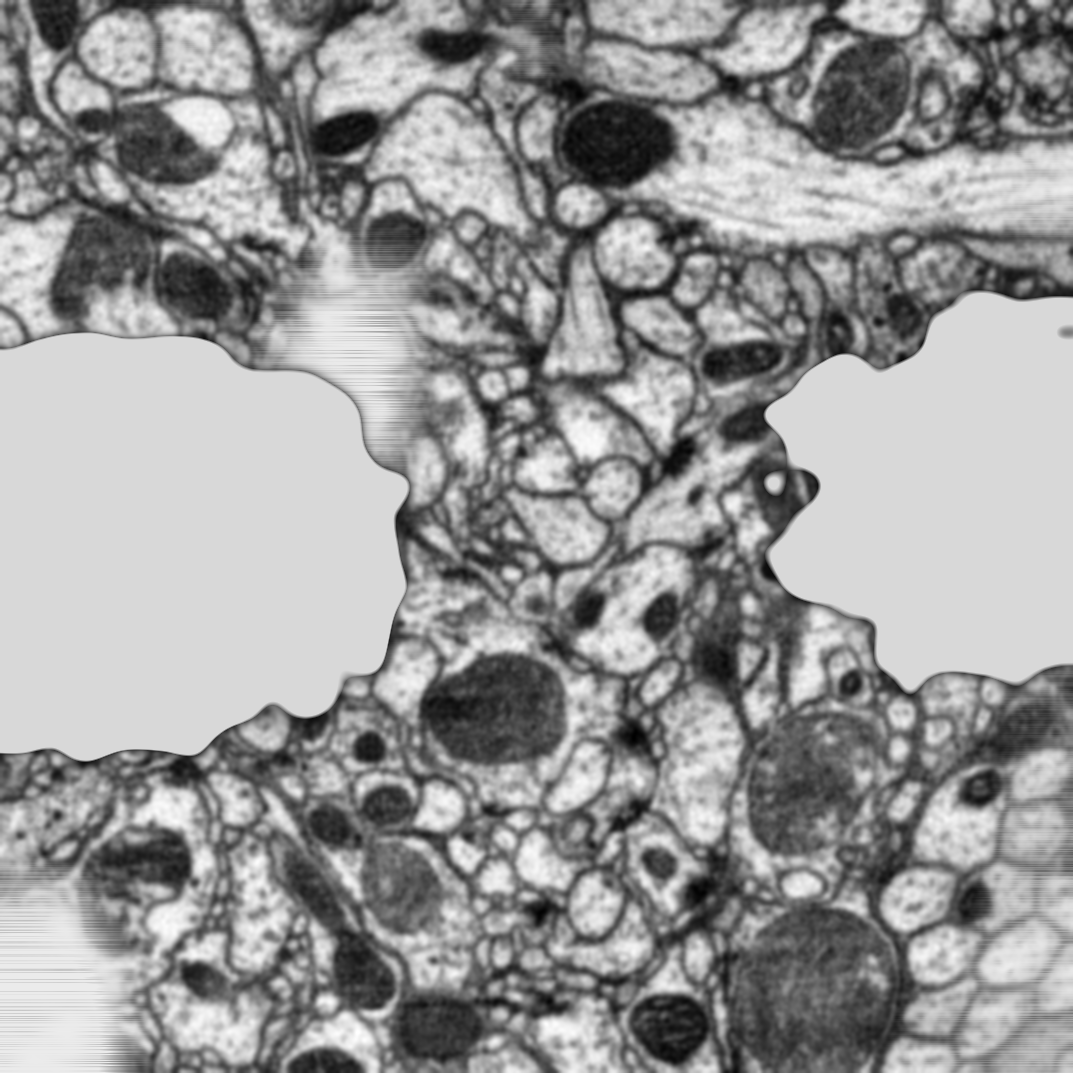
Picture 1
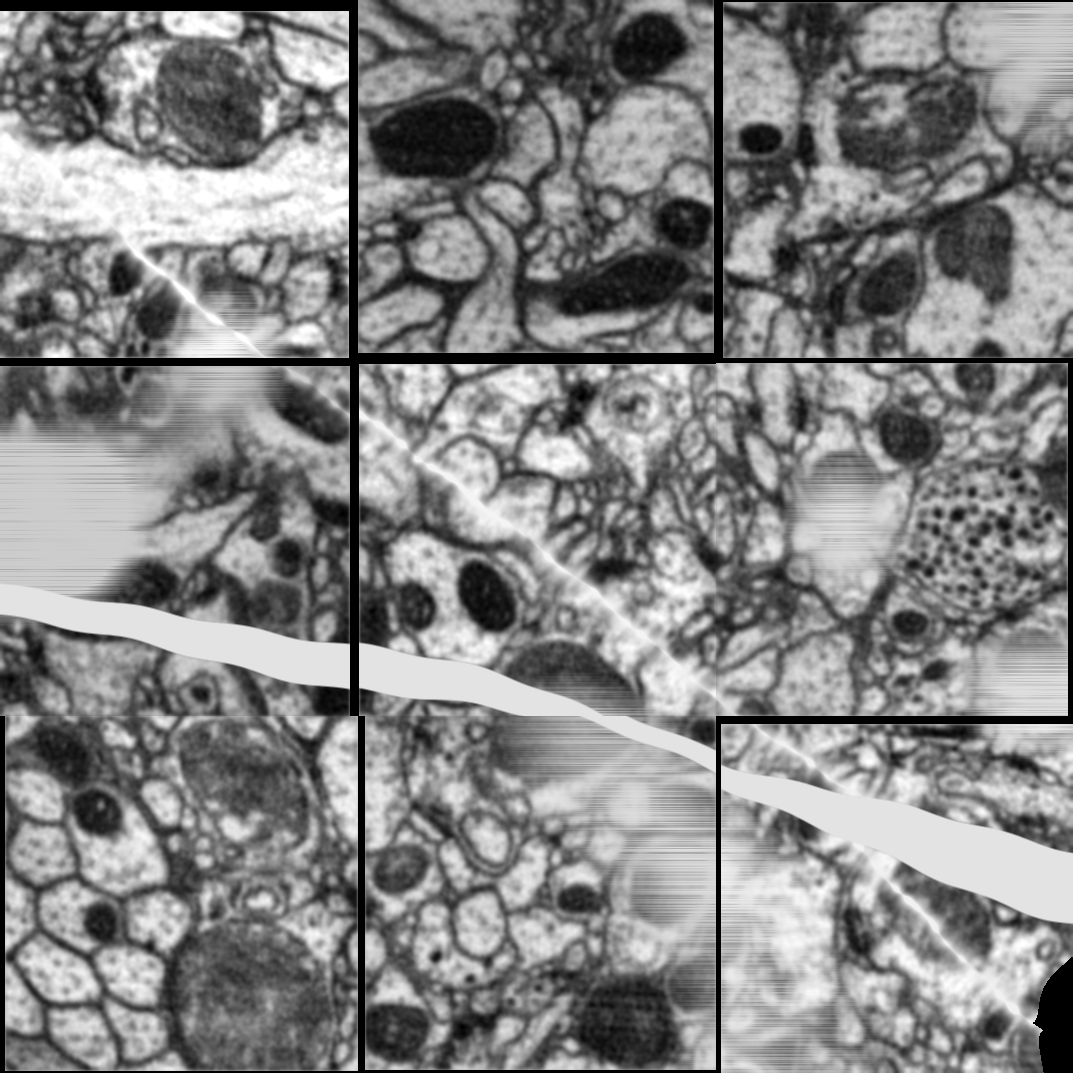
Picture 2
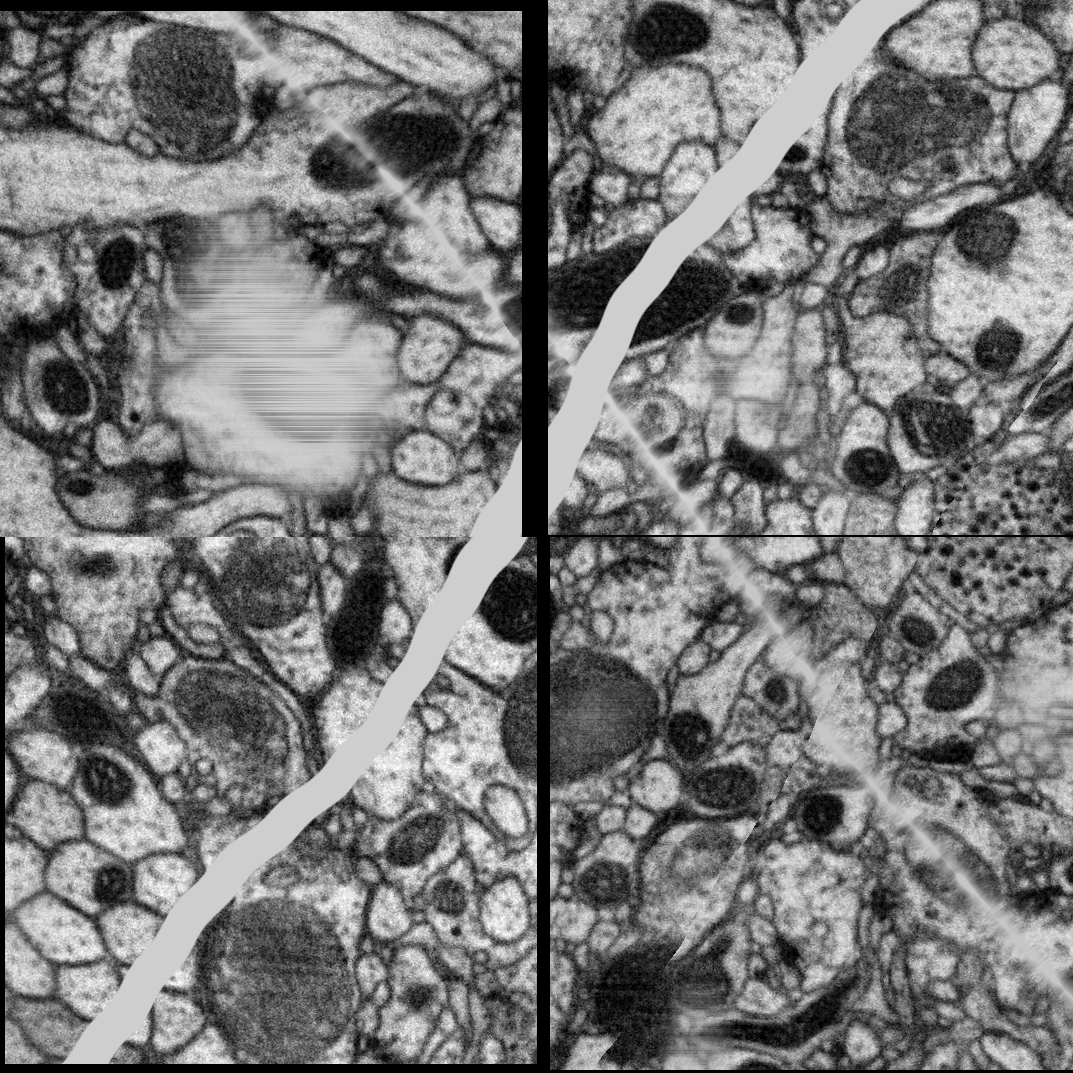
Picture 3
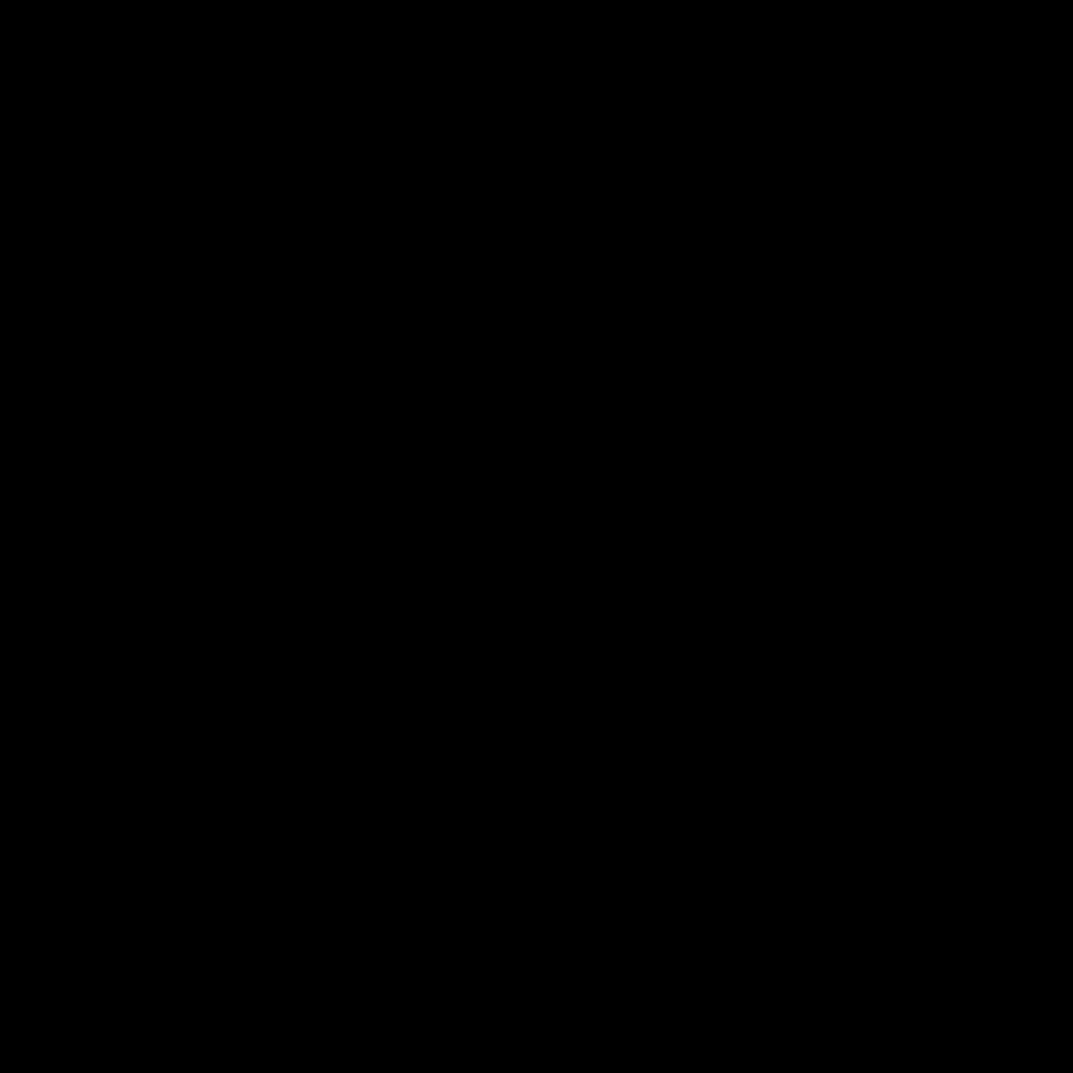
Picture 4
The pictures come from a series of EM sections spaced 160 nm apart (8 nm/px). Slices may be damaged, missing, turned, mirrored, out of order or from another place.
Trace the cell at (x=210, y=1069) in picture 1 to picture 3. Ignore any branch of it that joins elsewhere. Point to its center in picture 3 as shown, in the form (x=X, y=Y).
(x=861, y=1044)

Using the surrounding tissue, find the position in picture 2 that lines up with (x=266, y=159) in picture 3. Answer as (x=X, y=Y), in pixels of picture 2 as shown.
(x=287, y=176)

